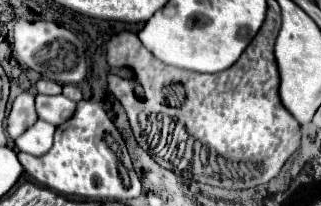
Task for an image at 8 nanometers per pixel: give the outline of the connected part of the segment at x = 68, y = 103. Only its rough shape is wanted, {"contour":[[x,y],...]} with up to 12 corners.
{"contour":[[37,95],[39,119],[61,125],[77,103],[65,95]]}

